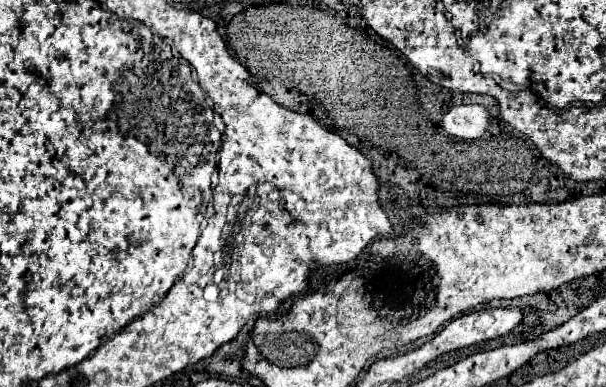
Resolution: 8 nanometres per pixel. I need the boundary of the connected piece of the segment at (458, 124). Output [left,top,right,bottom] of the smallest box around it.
[441,104,491,140]

